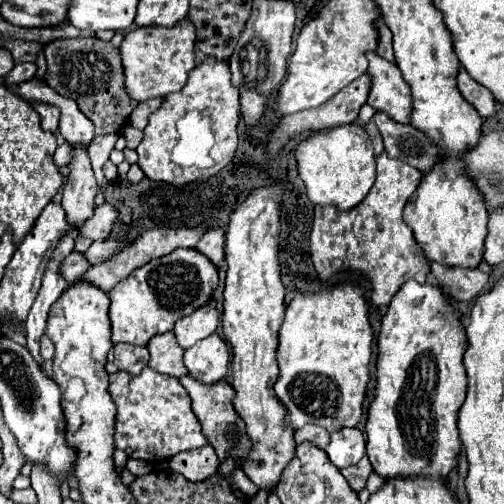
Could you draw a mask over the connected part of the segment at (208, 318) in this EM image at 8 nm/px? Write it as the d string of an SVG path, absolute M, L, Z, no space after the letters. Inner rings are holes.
M204 305L196 309L192 315L180 319L176 323L176 339L182 349L192 347L196 341L212 335L218 327L218 311L212 305Z

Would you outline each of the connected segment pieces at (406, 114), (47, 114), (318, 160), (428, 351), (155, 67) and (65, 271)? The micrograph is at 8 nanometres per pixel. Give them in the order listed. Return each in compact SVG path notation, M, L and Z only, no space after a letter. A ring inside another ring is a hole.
M368 53L366 59L370 63L368 75L372 79L368 105L376 111L388 113L394 121L408 125L412 115L412 93L400 69L396 63L388 63L376 53Z
M32 103L32 107L36 109L36 113L40 115L42 119L42 127L46 131L58 131L58 117L60 117L60 111L54 107L54 105L46 105L46 103Z
M358 123L312 131L312 135L296 147L294 155L298 163L298 175L306 185L308 199L314 205L334 205L340 211L348 211L368 195L376 177L372 141L366 129Z
M406 281L388 305L378 335L378 361L376 361L376 395L368 407L366 421L366 453L372 469L382 479L394 477L436 477L448 479L458 465L460 439L456 417L466 397L466 369L462 365L466 349L464 325L460 313L452 307L450 299L440 287L432 283Z
M188 17L174 27L136 27L130 31L120 45L126 91L136 101L166 97L168 93L180 91L186 85L188 73L194 69L194 43L196 29Z
M70 253L60 265L60 275L68 283L74 283L80 277L80 273L84 273L86 269L88 269L88 261L84 261L84 255L82 253Z

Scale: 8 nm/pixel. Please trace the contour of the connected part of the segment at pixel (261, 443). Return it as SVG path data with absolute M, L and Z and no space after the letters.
M274 185L274 187L264 187L264 189L258 189L256 193L248 195L248 199L244 201L244 205L240 205L240 209L236 209L232 215L230 215L230 225L228 225L228 231L226 231L226 263L228 263L228 271L226 271L226 289L224 289L224 315L222 315L222 331L224 331L224 337L230 341L232 345L232 387L236 391L234 395L234 409L238 413L238 417L246 423L246 433L252 441L252 449L248 451L248 457L242 461L240 469L246 473L246 477L258 487L258 489L274 489L276 483L280 481L282 477L282 471L284 467L292 461L294 457L294 449L296 449L296 443L294 443L294 427L292 423L288 423L288 415L286 415L286 409L282 407L282 403L276 399L276 393L274 393L274 383L278 379L278 363L276 363L276 349L278 349L278 329L284 321L284 285L280 281L280 265L278 265L278 235L280 235L280 197L282 197L282 189L280 185Z

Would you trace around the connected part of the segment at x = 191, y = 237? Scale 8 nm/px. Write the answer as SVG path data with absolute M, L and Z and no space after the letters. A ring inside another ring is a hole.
M168 227L148 229L148 231L144 231L138 239L134 239L132 243L128 243L122 251L118 251L112 259L104 261L104 263L100 263L100 265L94 265L92 269L88 269L88 271L80 277L80 281L86 281L86 283L90 283L90 285L96 285L98 289L102 289L102 291L108 293L118 281L126 279L132 271L136 271L138 267L146 265L148 261L158 259L158 257L162 257L162 255L168 255L168 253L172 253L172 251L178 249L178 247L194 247L196 241L202 237L202 233L204 233L204 229L168 229Z

